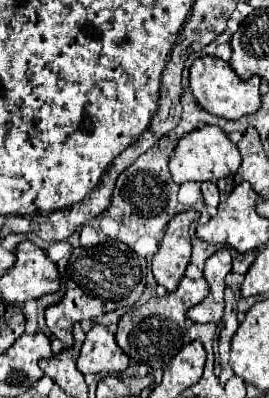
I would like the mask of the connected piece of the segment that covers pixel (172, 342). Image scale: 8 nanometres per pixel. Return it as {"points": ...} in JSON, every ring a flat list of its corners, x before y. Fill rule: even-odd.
{"points":[[183,278,175,292,165,294,163,298,151,298,141,308,123,314,119,320,119,328,115,332,117,344,131,358,133,364,147,364,149,368,165,368,183,346,187,310,199,304,207,296,207,292,209,284,203,278,201,280]]}

